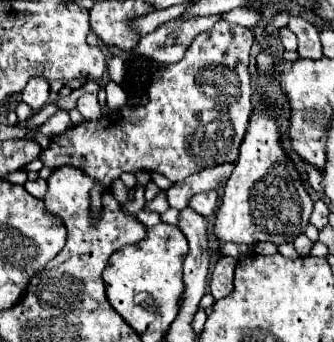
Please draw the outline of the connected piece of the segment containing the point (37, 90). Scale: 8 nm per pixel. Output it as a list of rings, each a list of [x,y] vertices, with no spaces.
[[[33,77],[29,79],[29,83],[25,85],[25,89],[21,91],[23,101],[33,107],[33,111],[39,111],[47,101],[49,101],[49,81],[45,81],[43,77]]]

